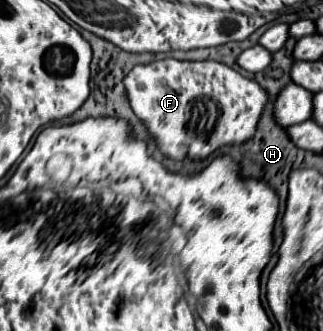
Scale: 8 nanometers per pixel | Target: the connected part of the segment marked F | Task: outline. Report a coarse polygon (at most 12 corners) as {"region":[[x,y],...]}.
{"region":[[166,58],[124,78],[158,150],[198,160],[254,136],[266,92]]}

